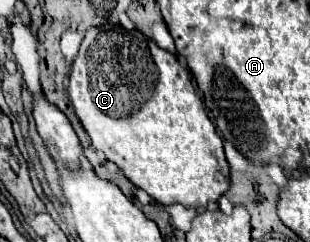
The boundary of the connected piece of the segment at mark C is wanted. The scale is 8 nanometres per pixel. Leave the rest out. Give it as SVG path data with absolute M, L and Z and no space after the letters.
M113 27L113 29L89 29L85 33L85 39L81 43L81 49L71 65L71 73L69 73L69 99L73 103L73 109L75 109L75 115L79 117L83 129L89 133L91 137L91 143L97 151L103 151L107 161L113 161L123 173L125 177L137 185L139 189L147 191L151 199L155 199L157 203L163 203L163 205L173 205L173 203L181 203L185 207L207 207L209 203L217 203L217 199L229 189L229 165L225 161L225 153L223 153L223 141L221 137L217 135L213 123L209 121L205 109L203 109L203 103L201 103L201 97L195 93L195 87L191 83L191 75L189 71L179 63L177 55L161 49L155 41L147 39L141 31L127 31L123 27Z

